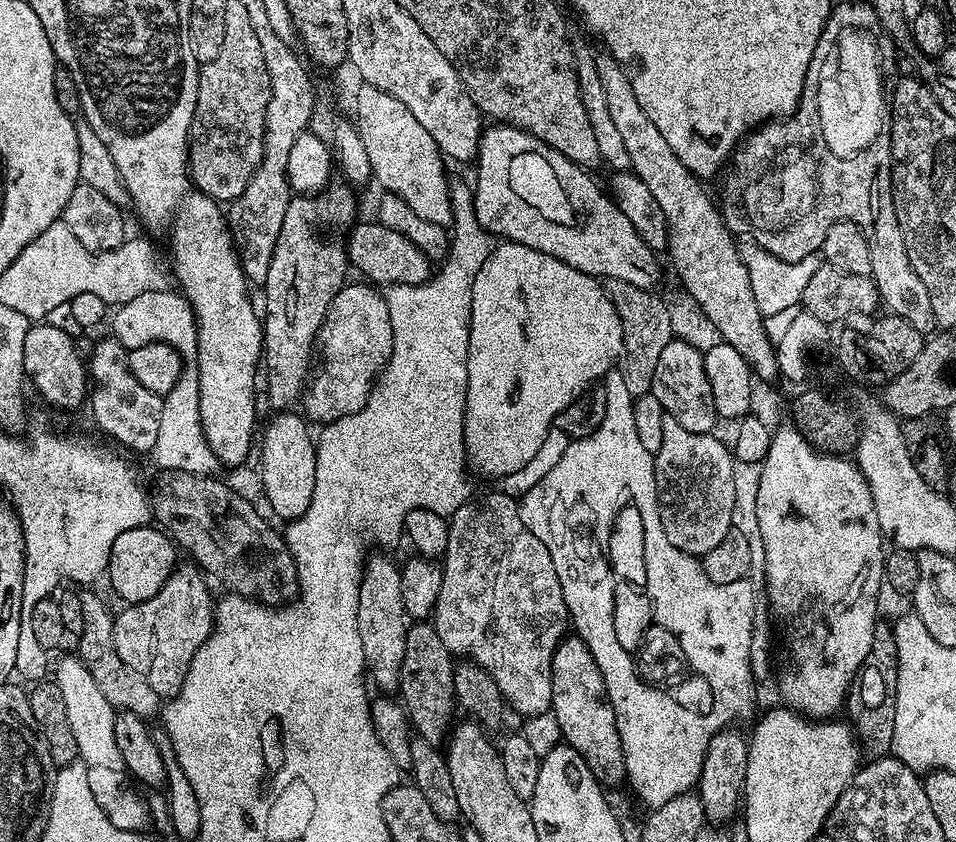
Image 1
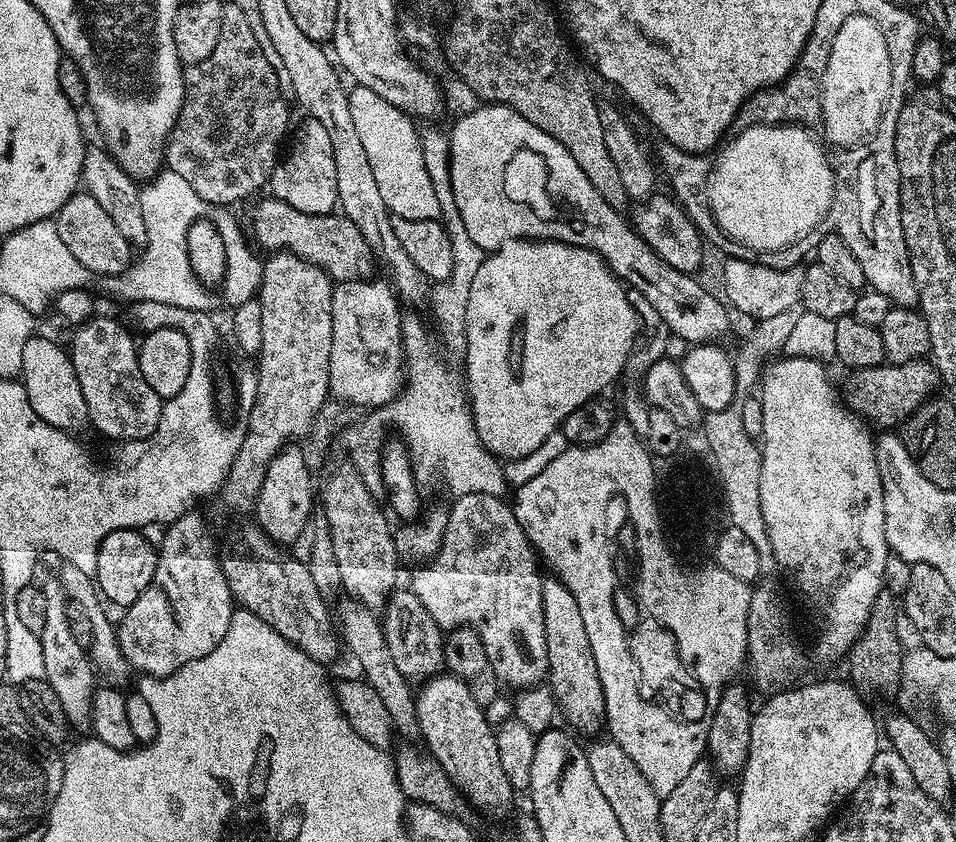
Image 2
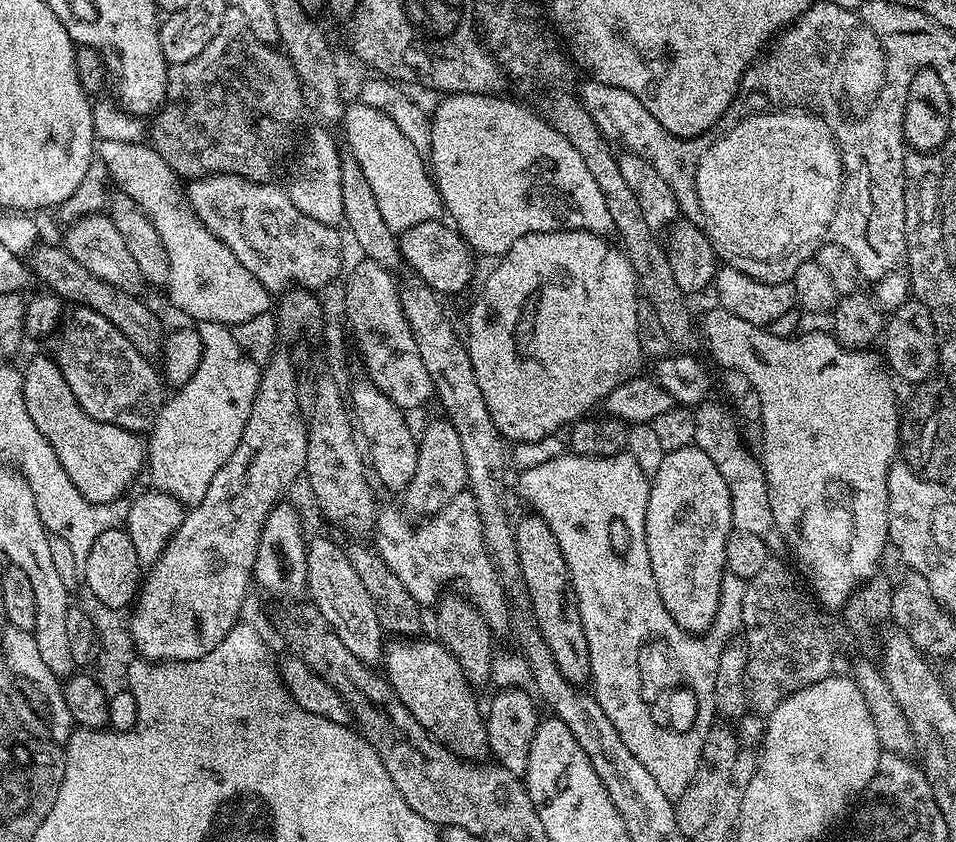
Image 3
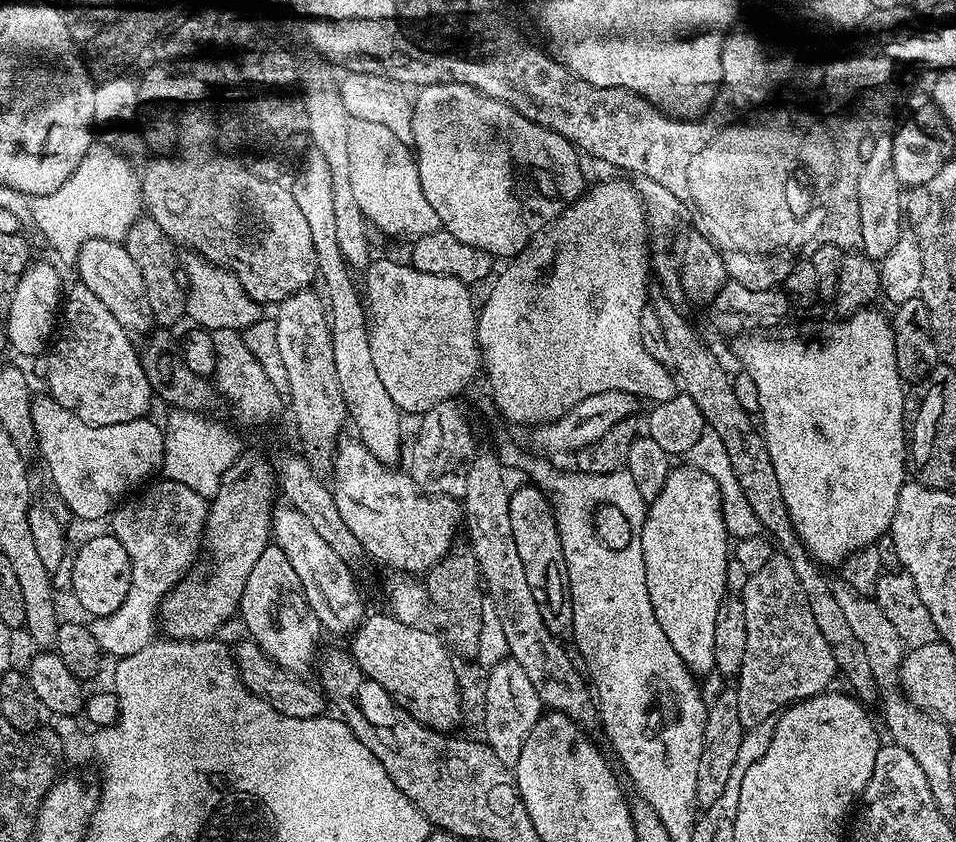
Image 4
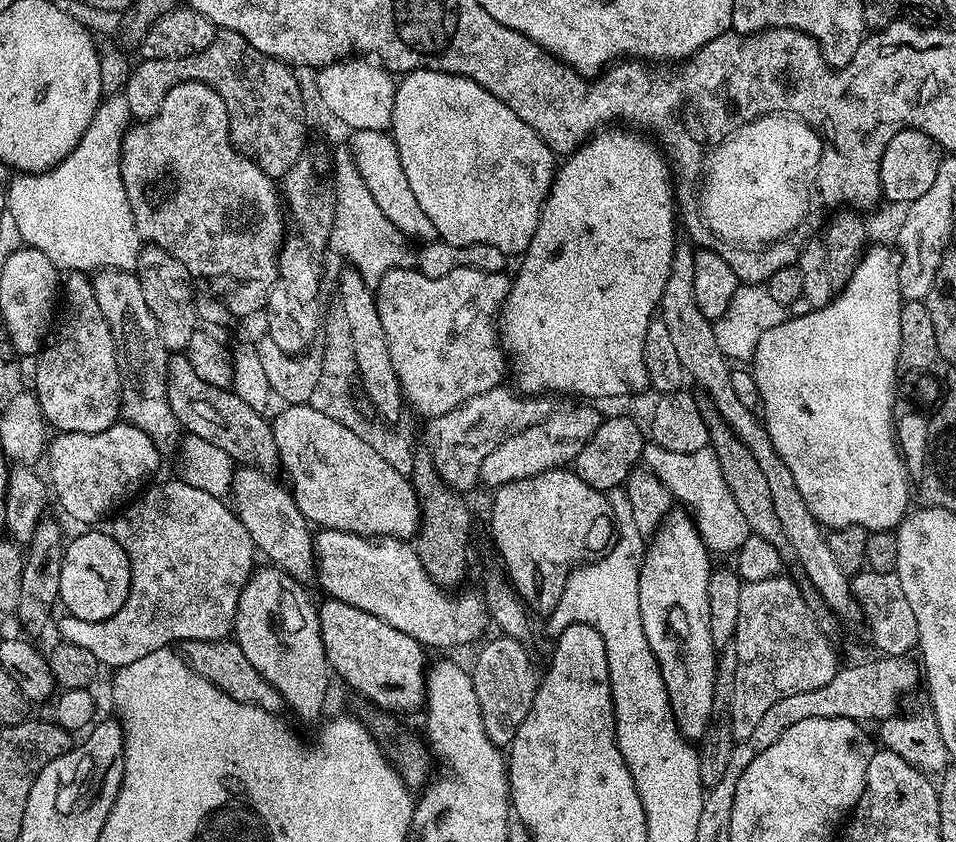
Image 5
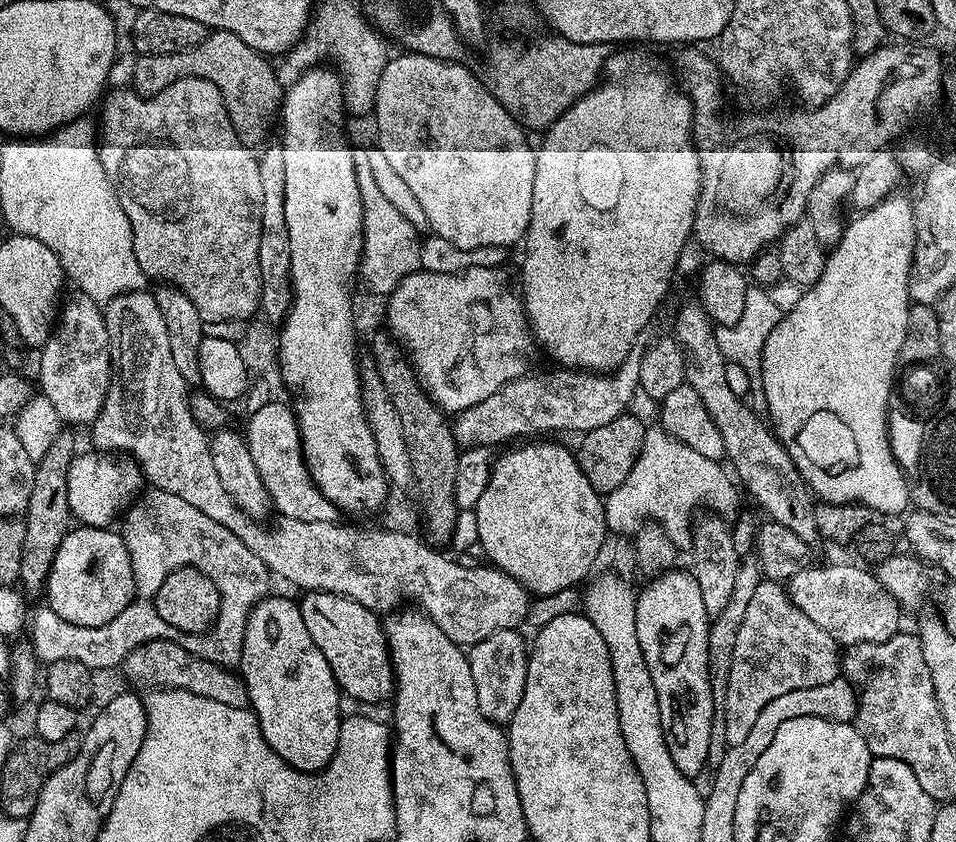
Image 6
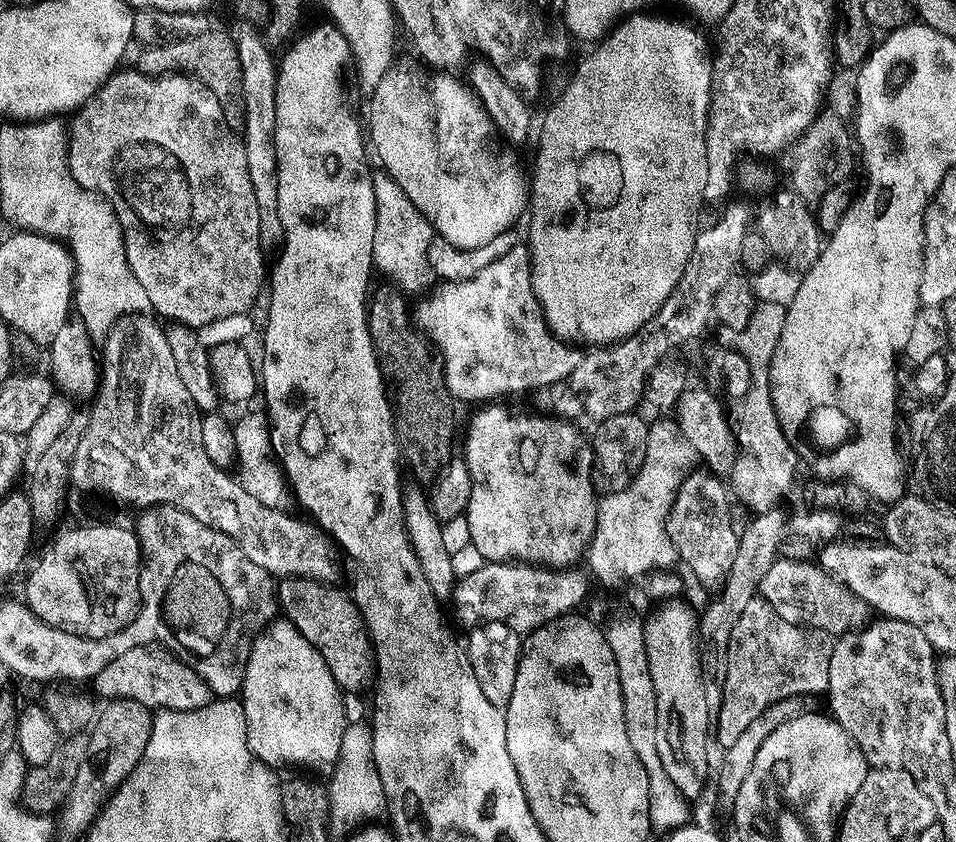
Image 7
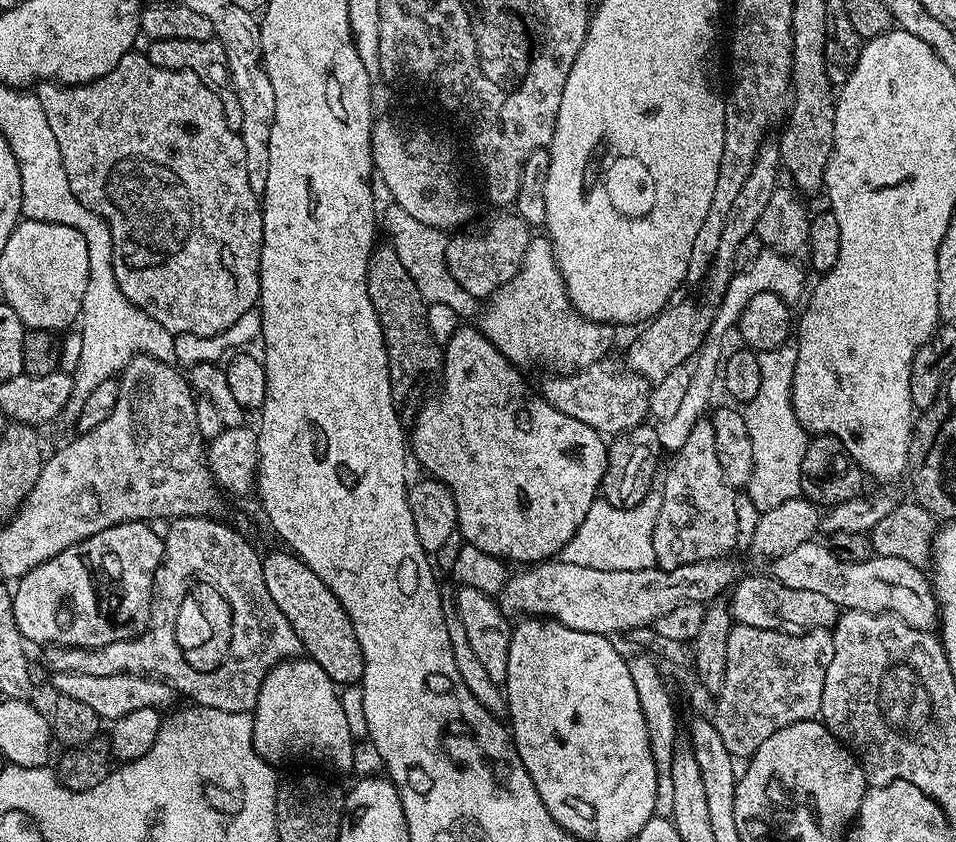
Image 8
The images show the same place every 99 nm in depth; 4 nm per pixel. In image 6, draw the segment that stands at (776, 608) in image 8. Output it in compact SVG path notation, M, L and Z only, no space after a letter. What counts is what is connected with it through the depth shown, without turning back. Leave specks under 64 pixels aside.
M828 564L825 568L809 566L787 580L786 591L794 602L794 606L798 606L798 610L802 610L802 614L806 614L806 618L810 618L814 626L822 626L822 630L826 630L826 634L830 634L830 638L834 638L837 645L851 646L862 642L884 642L886 638L895 636L901 631L902 609L900 605L880 585L879 580L869 569L867 572L866 569L859 568L856 564Z

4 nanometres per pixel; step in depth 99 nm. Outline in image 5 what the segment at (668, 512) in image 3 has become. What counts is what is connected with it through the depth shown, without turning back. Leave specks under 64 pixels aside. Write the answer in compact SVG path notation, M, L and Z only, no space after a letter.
M669 512L647 545L640 564L638 608L642 610L646 640L654 650L672 702L676 725L685 740L699 742L714 719L718 659L718 648L710 634L710 574L714 556L704 544L695 519L684 512Z

